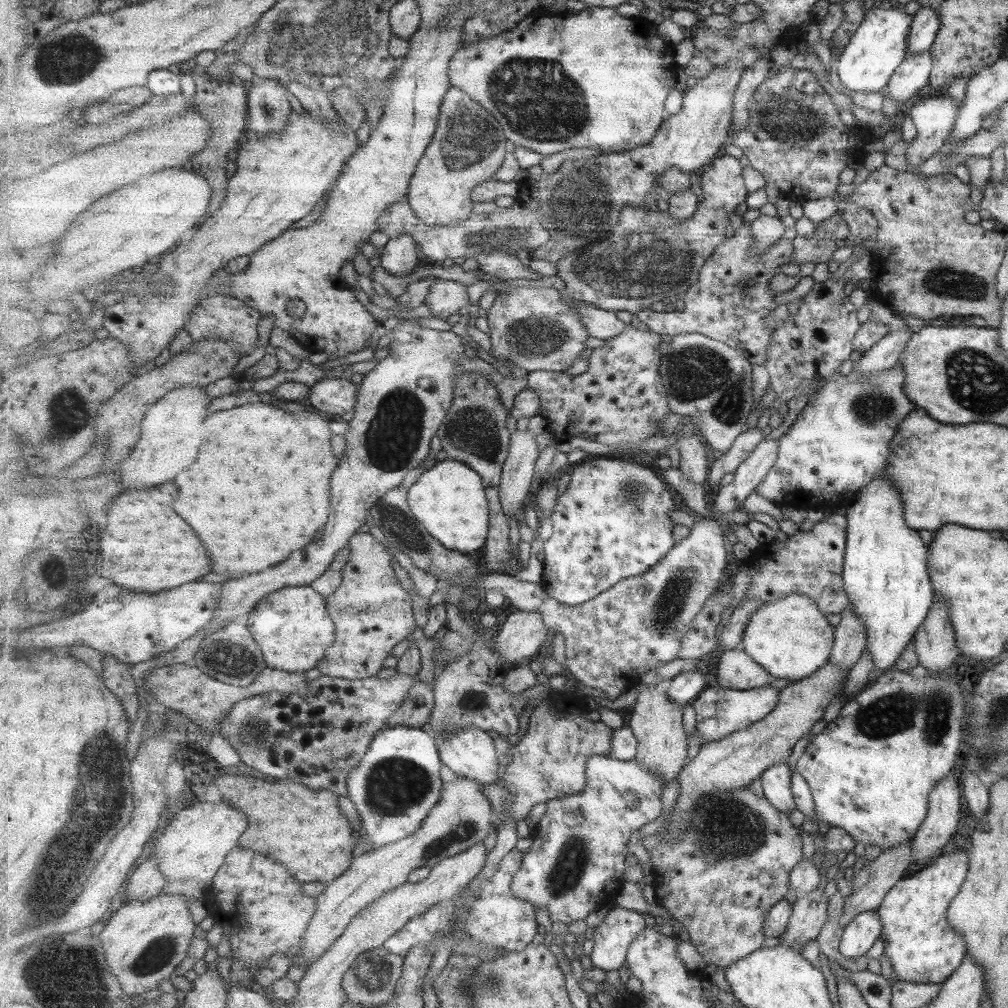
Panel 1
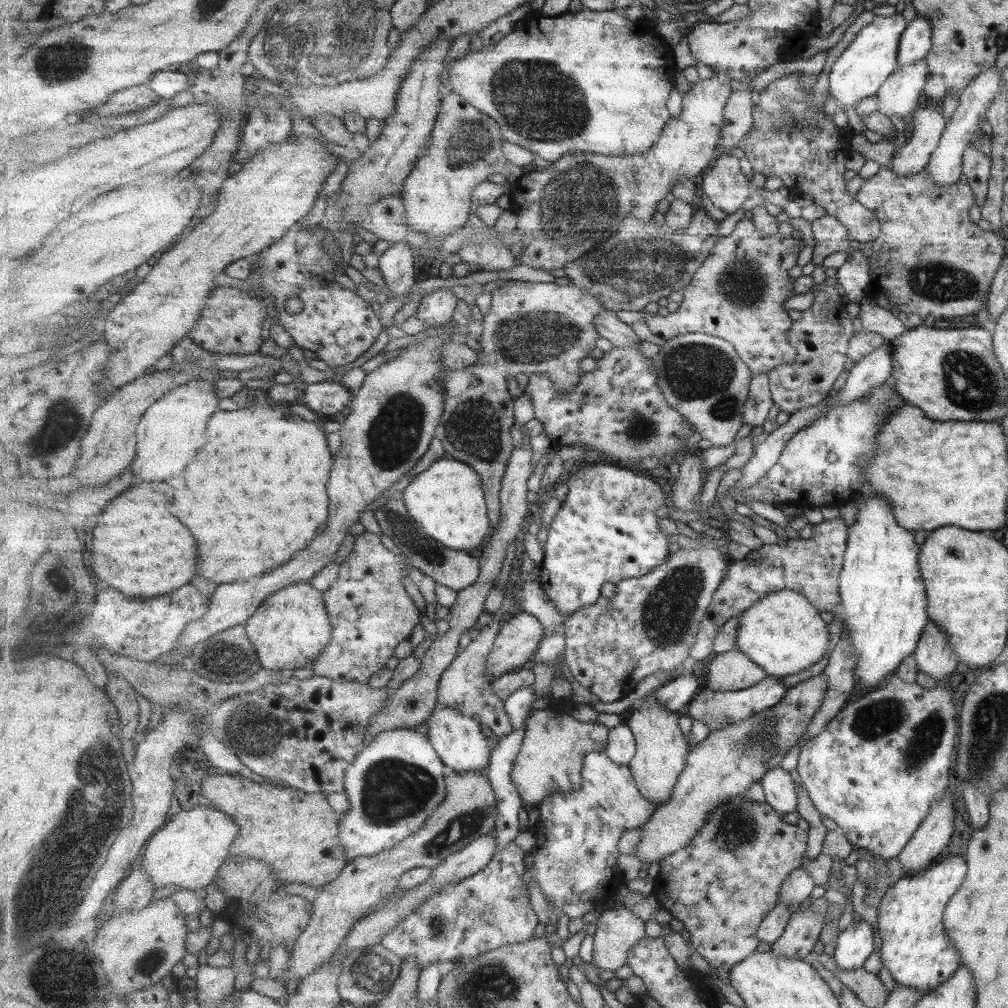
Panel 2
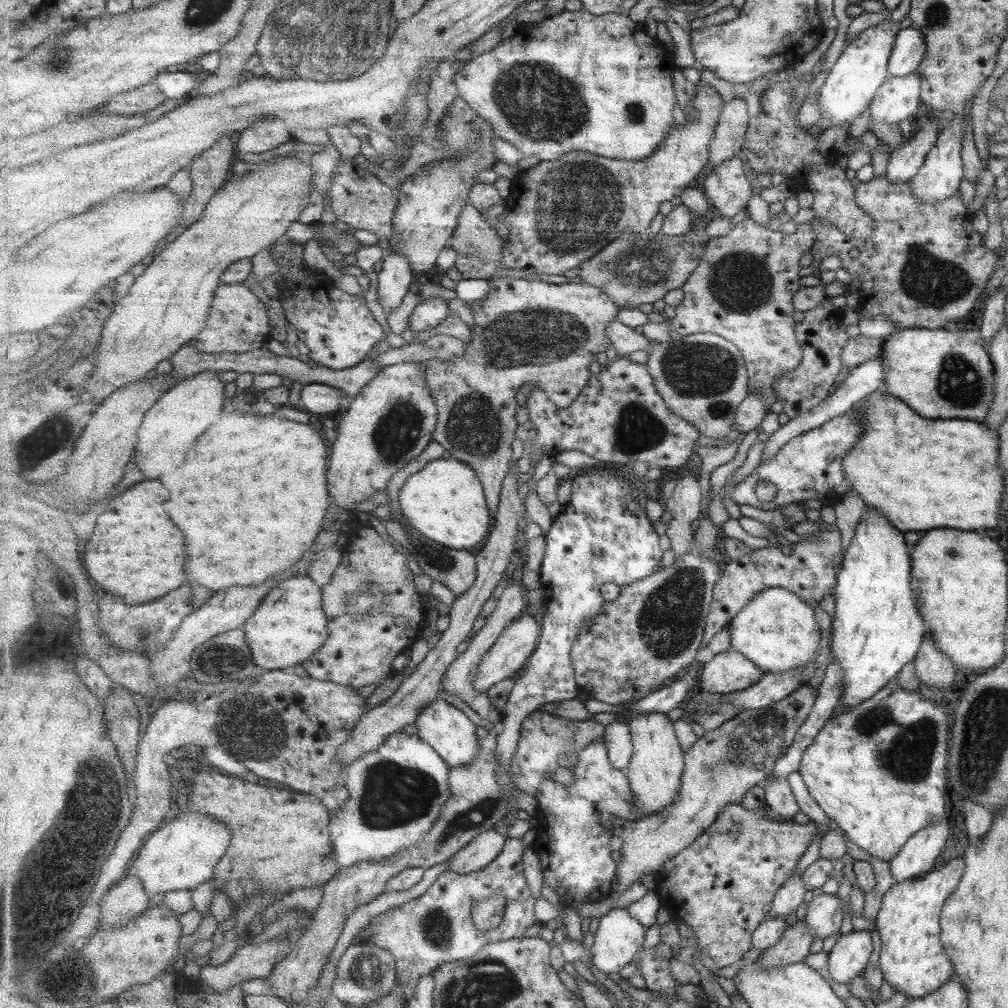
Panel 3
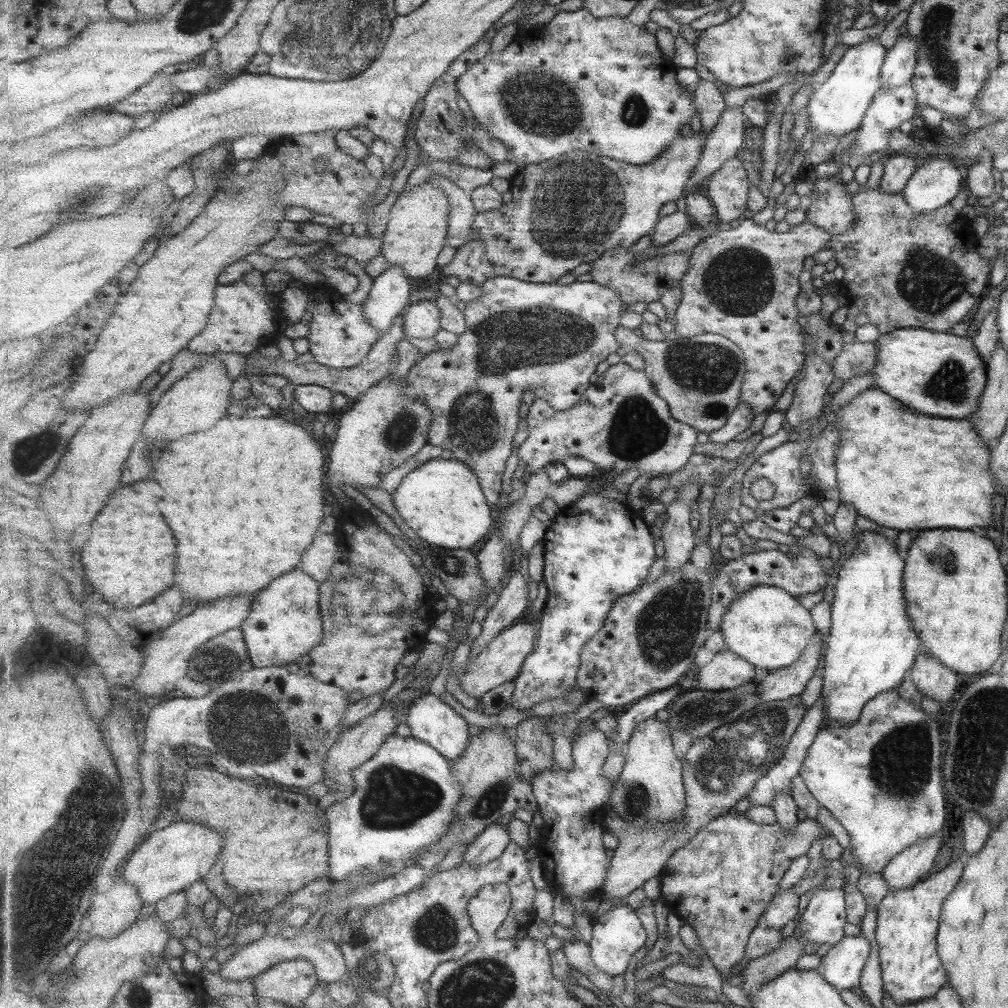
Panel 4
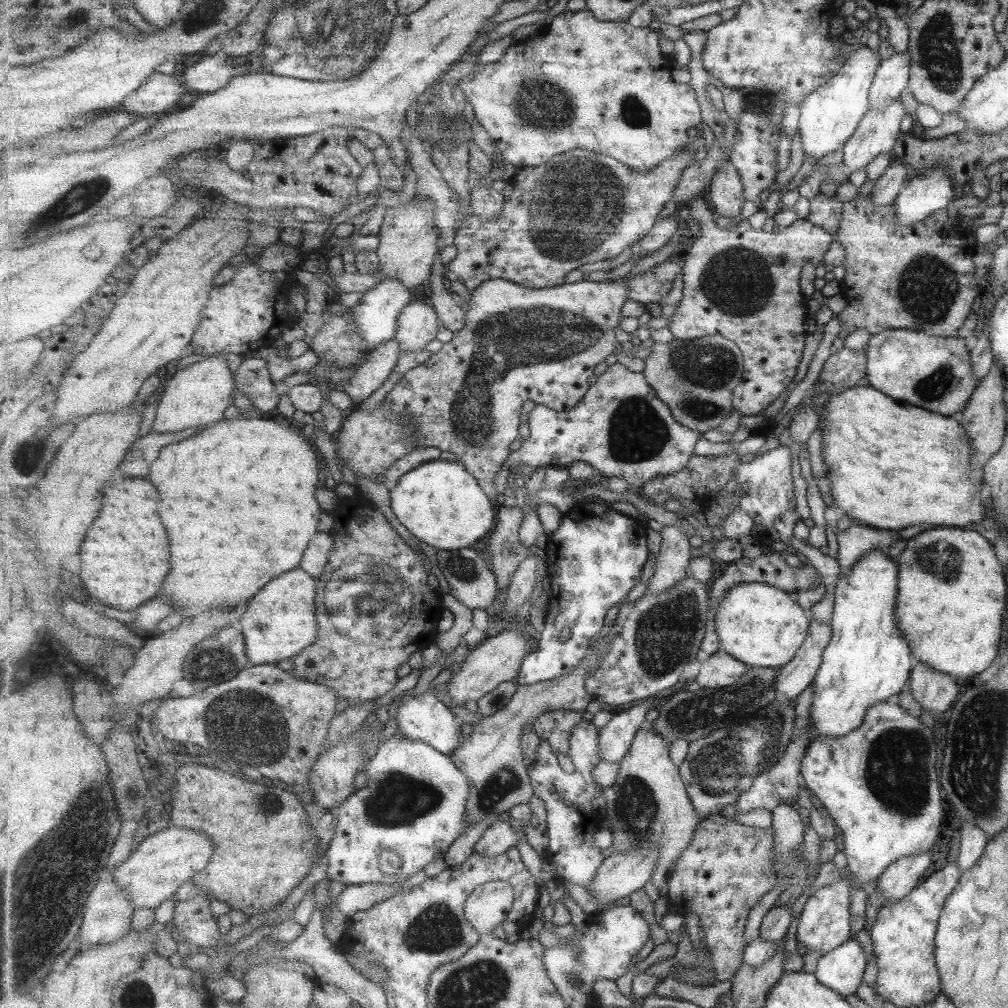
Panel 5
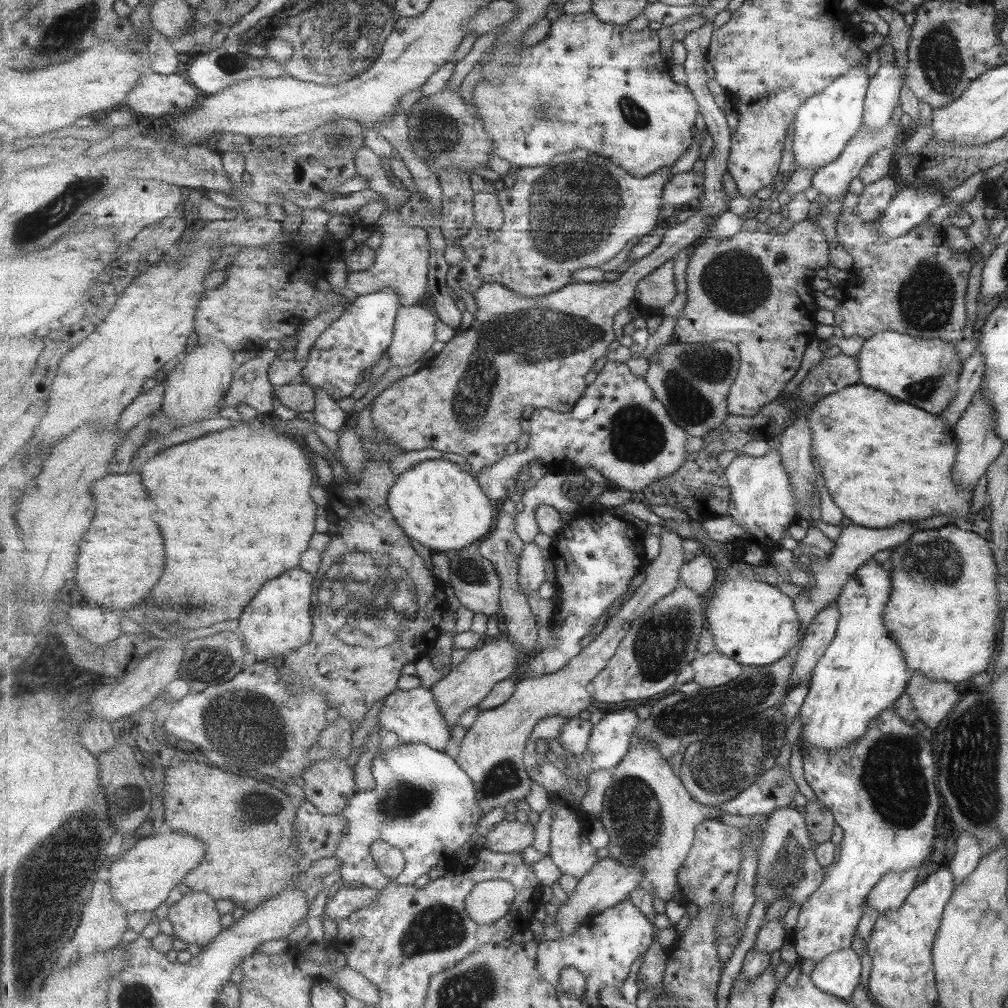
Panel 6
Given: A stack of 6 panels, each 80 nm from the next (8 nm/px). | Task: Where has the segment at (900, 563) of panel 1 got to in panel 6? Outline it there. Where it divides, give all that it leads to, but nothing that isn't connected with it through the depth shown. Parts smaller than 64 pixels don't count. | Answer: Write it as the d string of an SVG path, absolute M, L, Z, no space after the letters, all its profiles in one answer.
M873 559L865 561L841 588L834 602L838 608L838 626L830 647L823 652L822 659L814 668L808 680L807 698L801 710L802 731L800 745L805 749L815 747L828 753L836 753L856 738L862 737L869 727L870 720L879 711L887 708L895 698L903 694L907 680L912 672L908 670L906 660L899 646L891 640L884 625L884 610L890 600L891 581L887 564L877 564Z

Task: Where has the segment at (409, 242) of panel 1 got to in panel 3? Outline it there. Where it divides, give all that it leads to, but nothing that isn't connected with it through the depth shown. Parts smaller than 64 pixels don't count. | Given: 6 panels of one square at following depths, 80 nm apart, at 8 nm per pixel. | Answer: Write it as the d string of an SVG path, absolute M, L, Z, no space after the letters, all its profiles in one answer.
M387 252L383 259L382 271L377 274L379 279L377 292L379 304L383 306L388 317L403 304L403 298L409 292L415 274L408 256Z

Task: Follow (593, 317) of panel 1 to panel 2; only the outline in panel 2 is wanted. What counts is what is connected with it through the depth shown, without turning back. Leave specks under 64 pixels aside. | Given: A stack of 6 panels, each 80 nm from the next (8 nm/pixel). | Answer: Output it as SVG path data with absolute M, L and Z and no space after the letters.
M603 312L599 314L594 323L599 336L606 338L614 346L638 345L642 341L639 340L639 336L635 334L631 325L618 317L618 312Z

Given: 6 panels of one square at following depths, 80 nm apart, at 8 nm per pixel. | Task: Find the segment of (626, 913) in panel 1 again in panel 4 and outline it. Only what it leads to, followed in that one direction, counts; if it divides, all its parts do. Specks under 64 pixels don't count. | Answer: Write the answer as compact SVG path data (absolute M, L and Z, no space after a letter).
M618 905L609 909L593 924L592 959L599 970L613 976L627 972L631 958L647 942L647 929L637 914L636 908L629 905Z

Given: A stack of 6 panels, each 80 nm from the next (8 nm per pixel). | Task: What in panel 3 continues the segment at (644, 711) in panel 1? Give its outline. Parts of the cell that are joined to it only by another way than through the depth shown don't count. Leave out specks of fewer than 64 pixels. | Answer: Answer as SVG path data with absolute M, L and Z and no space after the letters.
M654 712L633 717L629 722L635 745L634 755L626 769L631 781L631 792L634 796L634 807L637 807L642 818L654 815L671 806L682 791L682 776L686 767L686 752L681 748L673 721L667 713Z

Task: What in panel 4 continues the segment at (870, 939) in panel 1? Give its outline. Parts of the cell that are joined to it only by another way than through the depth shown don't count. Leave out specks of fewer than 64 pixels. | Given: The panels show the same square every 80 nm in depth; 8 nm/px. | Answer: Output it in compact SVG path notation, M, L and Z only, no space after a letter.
M861 933L856 936L842 936L838 943L835 943L827 951L826 955L821 957L819 970L823 971L823 976L827 984L839 988L839 991L848 990L852 993L859 993L859 974L869 956L869 941Z

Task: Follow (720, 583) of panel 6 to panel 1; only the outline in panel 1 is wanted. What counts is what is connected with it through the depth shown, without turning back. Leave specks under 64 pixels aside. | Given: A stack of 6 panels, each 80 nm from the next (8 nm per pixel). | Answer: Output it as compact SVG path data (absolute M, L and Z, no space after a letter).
M795 593L787 598L764 603L751 617L741 648L755 662L762 664L774 678L794 682L813 675L830 659L833 628L815 608L815 601L807 595Z

